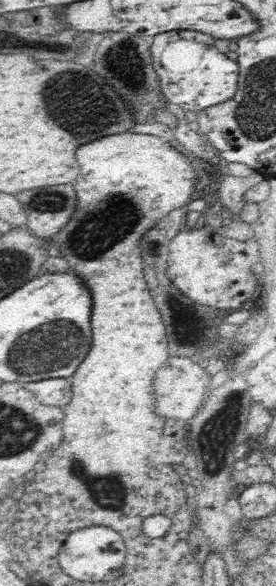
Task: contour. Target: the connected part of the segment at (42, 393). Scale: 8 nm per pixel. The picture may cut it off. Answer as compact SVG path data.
M52 377L23 384L44 405L64 408L71 400L72 386L69 378Z

